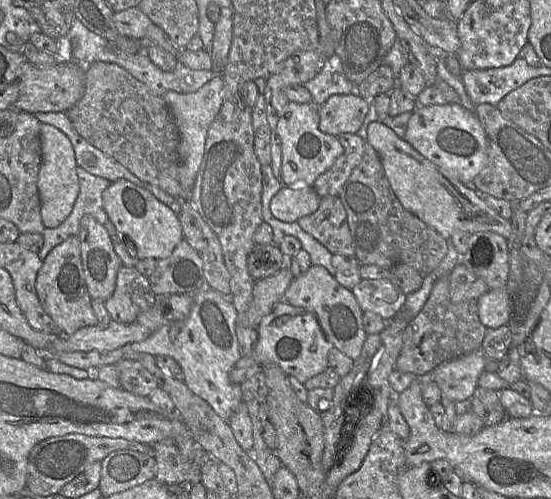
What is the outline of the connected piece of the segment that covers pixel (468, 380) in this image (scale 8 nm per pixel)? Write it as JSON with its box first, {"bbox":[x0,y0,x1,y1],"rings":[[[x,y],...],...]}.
{"bbox":[431,351,488,402],"rings":[[[473,351],[435,367],[431,379],[441,390],[441,398],[453,402],[471,399],[488,359],[482,351]]]}

